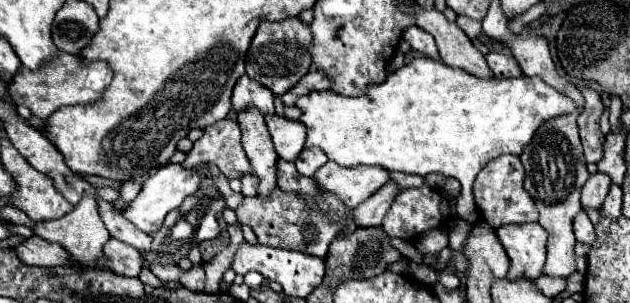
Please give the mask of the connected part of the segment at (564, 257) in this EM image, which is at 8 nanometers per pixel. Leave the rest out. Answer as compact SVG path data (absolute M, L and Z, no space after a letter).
M563 114L551 118L539 126L531 144L523 148L521 164L525 168L525 190L531 194L539 208L539 224L549 232L547 240L547 262L545 274L553 276L571 276L575 272L575 254L573 246L577 244L573 234L573 218L579 214L581 188L589 178L583 148L577 132L577 114Z

